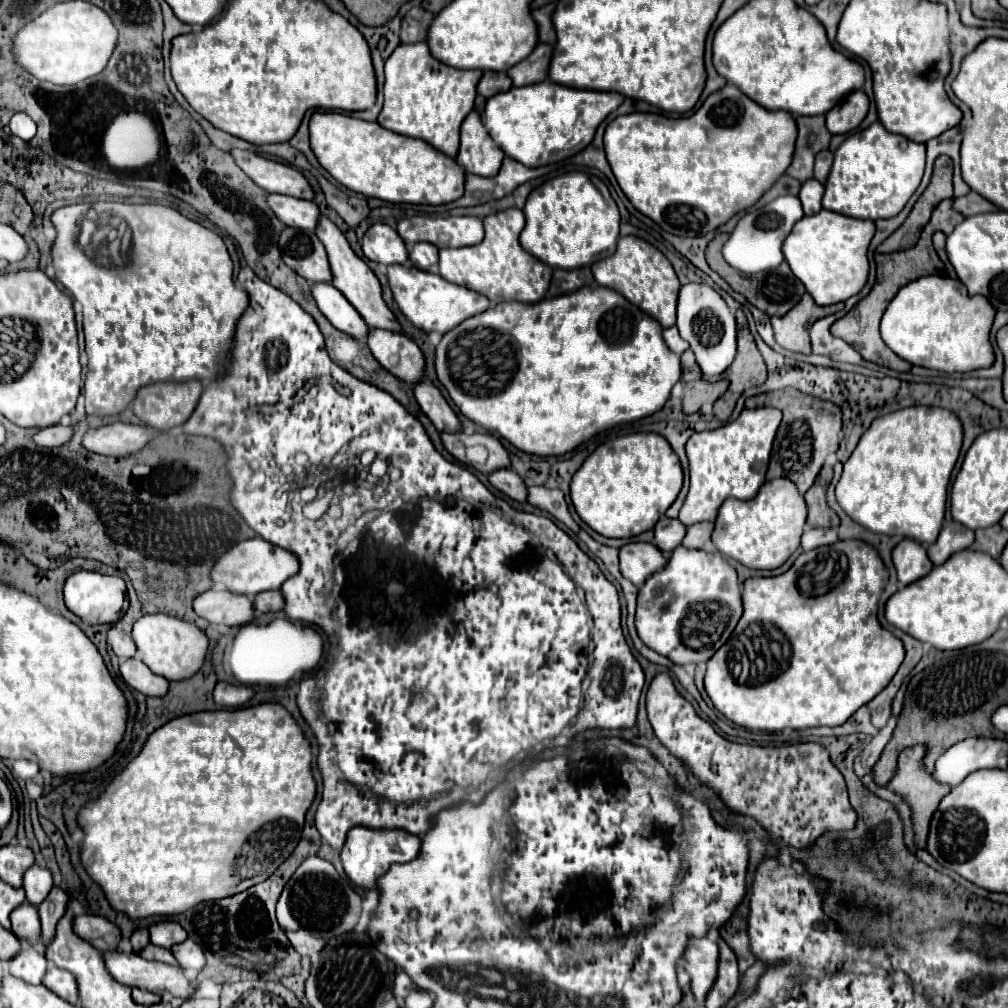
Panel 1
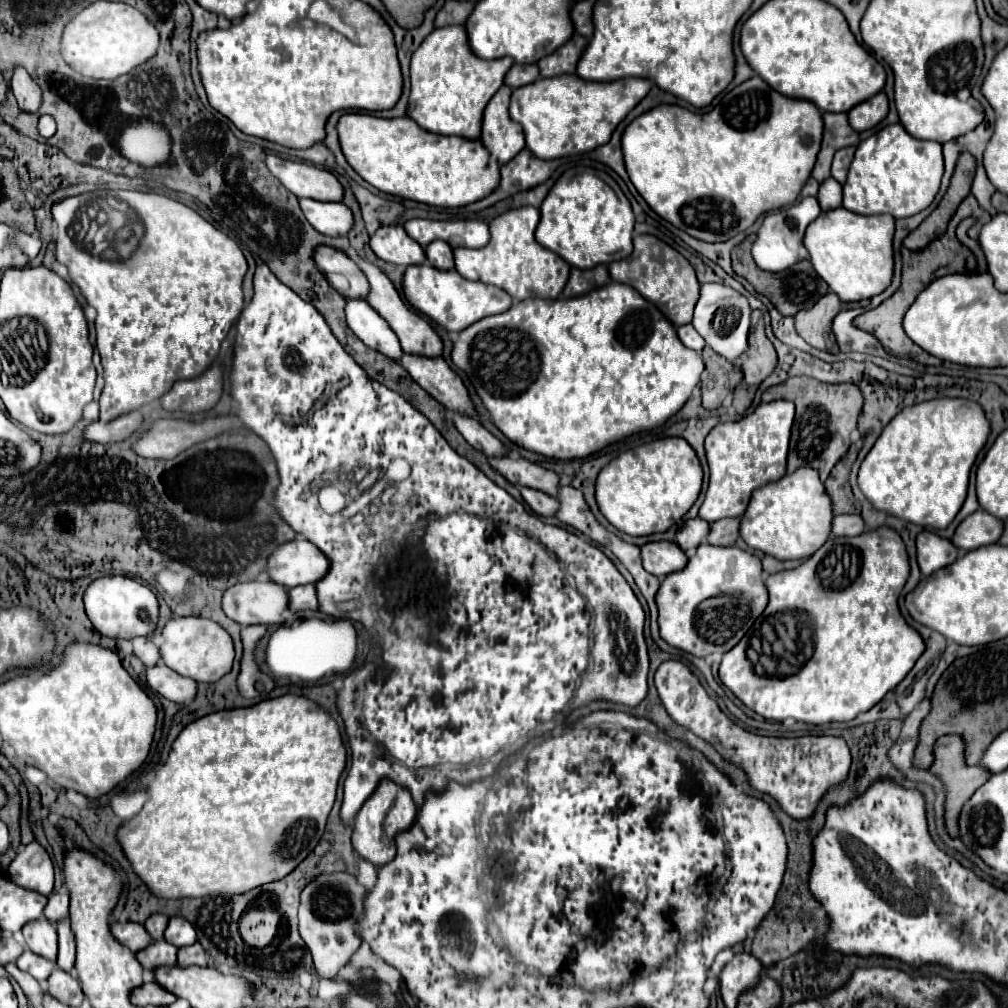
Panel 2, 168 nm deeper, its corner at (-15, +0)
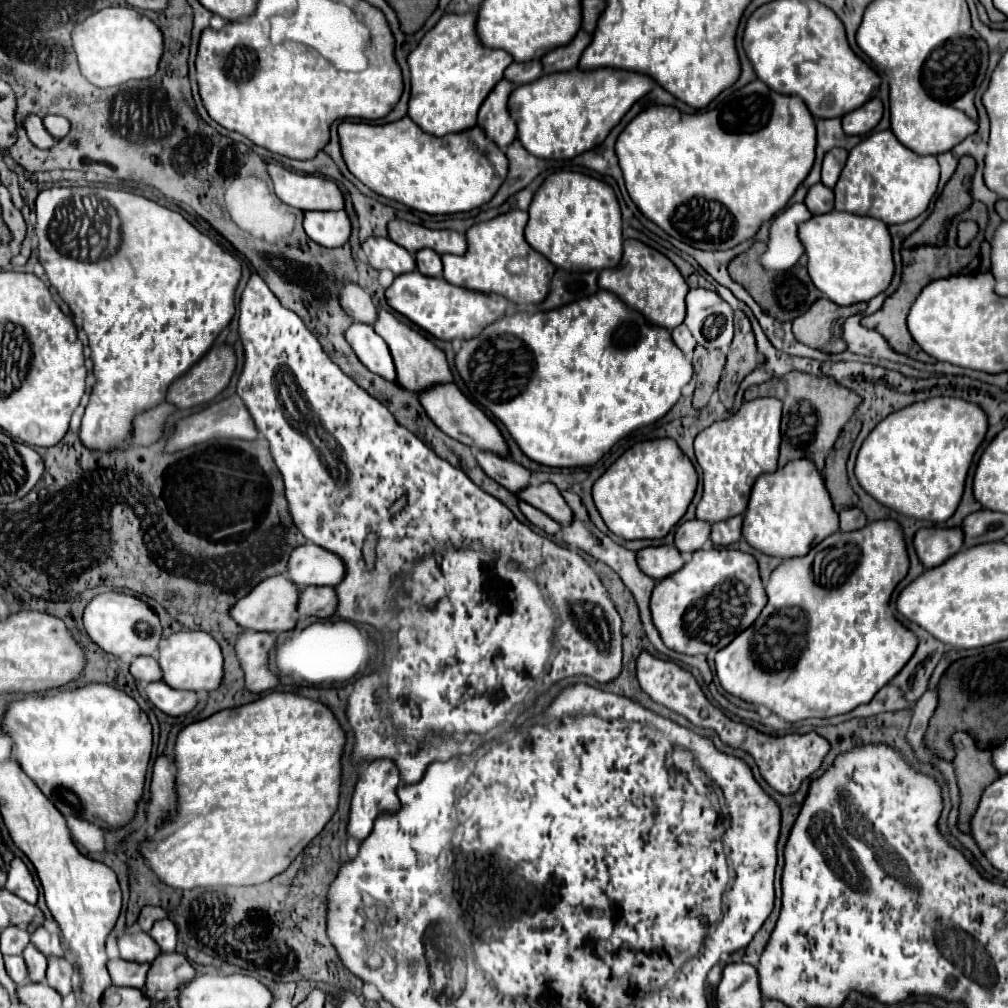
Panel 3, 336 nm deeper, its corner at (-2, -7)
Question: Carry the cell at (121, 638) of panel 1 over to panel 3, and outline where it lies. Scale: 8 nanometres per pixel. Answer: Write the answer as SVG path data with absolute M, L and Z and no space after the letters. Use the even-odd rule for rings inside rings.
M122 592L98 594L84 610L84 626L90 634L90 638L108 654L140 656L130 666L130 674L138 682L162 680L162 668L152 658L152 654L156 654L160 638L162 638L162 624L160 624L158 614L146 602L142 602L136 596L122 594Z

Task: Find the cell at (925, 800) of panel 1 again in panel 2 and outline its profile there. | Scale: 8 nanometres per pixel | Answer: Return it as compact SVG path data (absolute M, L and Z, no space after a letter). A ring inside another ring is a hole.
M945 735L945 737L939 737L935 747L933 747L933 755L935 755L935 761L933 765L929 767L929 771L939 777L947 789L947 795L945 795L945 829L951 837L957 837L957 817L959 817L959 809L965 805L965 801L971 797L971 793L975 793L975 789L979 789L987 779L989 779L989 773L985 769L979 769L979 767L967 767L963 763L963 739L959 735Z

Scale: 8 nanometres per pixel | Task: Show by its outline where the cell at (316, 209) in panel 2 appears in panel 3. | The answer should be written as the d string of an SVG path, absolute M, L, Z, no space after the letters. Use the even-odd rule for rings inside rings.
M344 210L338 212L304 212L306 234L326 248L344 246L352 234L350 218Z

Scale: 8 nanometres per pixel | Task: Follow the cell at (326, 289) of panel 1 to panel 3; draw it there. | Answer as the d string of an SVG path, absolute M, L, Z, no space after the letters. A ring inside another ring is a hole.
M354 322L346 330L346 340L352 346L352 350L356 352L358 360L370 372L374 372L374 374L378 374L390 382L396 382L396 370L394 370L390 350L386 348L386 342L374 332L372 326Z

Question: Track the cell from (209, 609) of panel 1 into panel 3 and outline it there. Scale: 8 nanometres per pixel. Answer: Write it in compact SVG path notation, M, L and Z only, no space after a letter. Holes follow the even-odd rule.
M278 574L270 580L264 580L262 584L258 584L246 598L238 600L232 606L232 618L244 626L246 630L258 630L258 632L286 632L292 630L296 626L296 606L298 606L298 598L300 598L300 588L286 576L286 574Z

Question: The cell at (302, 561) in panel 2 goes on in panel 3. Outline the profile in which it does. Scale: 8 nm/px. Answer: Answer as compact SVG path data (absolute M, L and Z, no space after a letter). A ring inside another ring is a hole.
M308 542L292 552L288 562L288 576L300 588L336 586L346 576L346 564L342 558L338 558L338 554Z

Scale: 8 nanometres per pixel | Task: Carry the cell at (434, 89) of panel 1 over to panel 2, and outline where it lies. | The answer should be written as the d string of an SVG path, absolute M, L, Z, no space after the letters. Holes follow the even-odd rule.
M463 25L435 29L411 57L411 95L407 117L431 133L459 135L471 141L479 139L483 109L503 85L503 77L511 65L513 61L507 61L507 57L503 57L503 61L475 61L475 57L467 53Z

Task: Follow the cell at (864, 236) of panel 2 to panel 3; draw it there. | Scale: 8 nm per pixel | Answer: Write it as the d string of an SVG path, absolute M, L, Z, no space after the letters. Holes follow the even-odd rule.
M832 210L812 216L802 224L800 236L808 254L808 274L814 286L838 306L868 302L890 286L896 268L892 258L892 236L882 220Z

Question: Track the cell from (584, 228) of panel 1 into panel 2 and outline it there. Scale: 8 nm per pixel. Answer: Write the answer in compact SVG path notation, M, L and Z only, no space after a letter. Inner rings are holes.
M572 168L557 179L553 189L545 197L545 201L541 205L541 221L537 225L535 239L543 247L547 247L553 253L557 253L569 265L573 265L577 269L591 269L591 267L595 267L599 263L607 265L611 261L625 259L625 257L631 255L631 251L633 251L633 243L631 243L633 225L635 225L635 217L633 217L631 204L627 199L621 201L617 197L617 193L609 185L605 185L598 176L594 174L580 175L580 170L577 171Z

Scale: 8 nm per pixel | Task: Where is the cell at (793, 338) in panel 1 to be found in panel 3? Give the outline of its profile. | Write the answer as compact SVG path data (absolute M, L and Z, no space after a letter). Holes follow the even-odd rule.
M820 298L812 304L808 312L804 312L798 320L794 320L792 330L802 344L818 348L828 354L838 354L846 350L846 340L842 338L844 320L864 310L866 310L864 302L844 308L828 298Z

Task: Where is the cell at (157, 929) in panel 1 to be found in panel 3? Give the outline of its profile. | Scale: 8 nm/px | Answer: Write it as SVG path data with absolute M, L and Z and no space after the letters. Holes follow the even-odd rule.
M168 918L158 920L152 926L150 936L158 942L158 946L162 948L162 952L166 952L166 954L174 952L174 948L176 948L176 926Z

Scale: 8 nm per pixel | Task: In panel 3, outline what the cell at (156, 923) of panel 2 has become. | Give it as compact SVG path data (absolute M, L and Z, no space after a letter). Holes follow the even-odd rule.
M144 906L140 912L140 918L138 918L138 924L142 926L144 932L148 932L156 920L162 920L166 916L168 916L168 912L160 906Z

